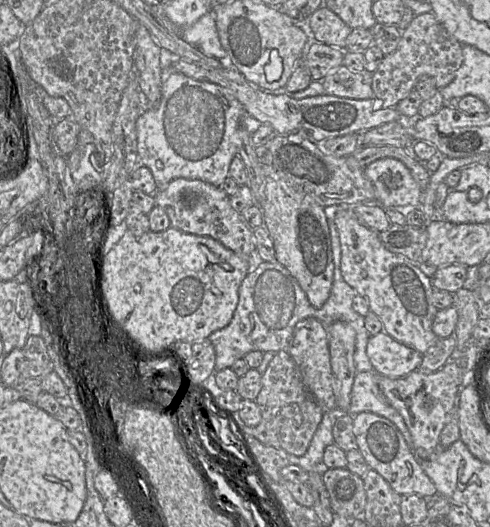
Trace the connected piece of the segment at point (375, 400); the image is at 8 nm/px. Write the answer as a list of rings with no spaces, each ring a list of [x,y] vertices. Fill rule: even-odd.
[[[374,370],[357,372],[354,378],[348,412],[355,416],[361,412],[371,412],[382,416],[398,428],[411,447],[409,431],[401,415],[382,395],[378,386],[378,375]]]

